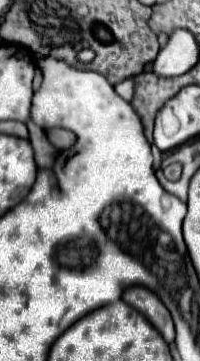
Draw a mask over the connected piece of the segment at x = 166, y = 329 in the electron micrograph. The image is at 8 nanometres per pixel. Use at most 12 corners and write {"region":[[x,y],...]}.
{"region":[[132,286],[122,300],[142,312],[170,344],[172,316],[144,286]]}

